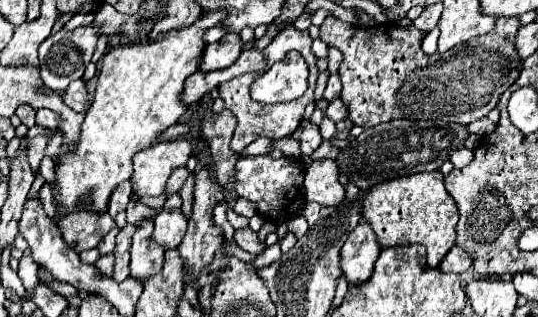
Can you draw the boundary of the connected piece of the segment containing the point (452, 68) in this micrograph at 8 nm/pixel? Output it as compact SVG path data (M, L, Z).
M327 16L325 22L319 26L319 38L321 38L323 42L327 42L329 46L335 46L335 48L341 50L341 54L343 54L343 62L341 62L341 68L339 68L339 78L341 78L341 84L343 84L341 100L347 104L349 120L351 120L355 126L373 128L373 126L377 126L377 124L381 124L381 122L389 122L389 120L395 120L395 118L409 118L409 120L421 120L421 118L439 120L439 118L443 118L445 122L471 124L471 122L475 122L477 118L487 116L487 114L495 108L499 96L517 80L517 76L519 76L519 72L521 72L521 60L519 60L519 56L517 56L517 52L515 52L515 48L513 48L513 38L515 38L515 34L517 34L517 28L519 28L519 18L497 18L493 32L489 32L489 34L485 34L485 36L479 36L479 38L473 38L473 40L469 40L469 42L465 42L465 44L453 46L453 48L451 48L449 52L445 52L445 54L437 54L437 52L435 52L435 54L431 54L431 56L427 56L427 54L421 52L421 38L423 38L423 32L419 32L419 30L413 28L413 26L411 26L411 28L401 28L401 26L397 26L397 24L371 26L371 28L369 28L369 26L351 26L351 24L345 24L343 20L339 20L339 18L335 18L335 16Z

